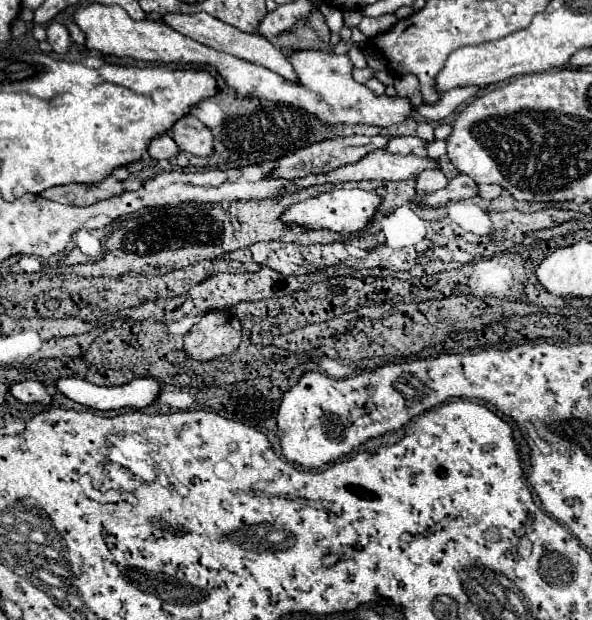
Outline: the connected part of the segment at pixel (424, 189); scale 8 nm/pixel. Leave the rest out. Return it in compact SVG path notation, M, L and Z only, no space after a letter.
M432 169L432 171L422 171L416 179L416 191L420 195L428 195L434 193L438 189L444 189L448 185L448 177L440 171L440 169Z

